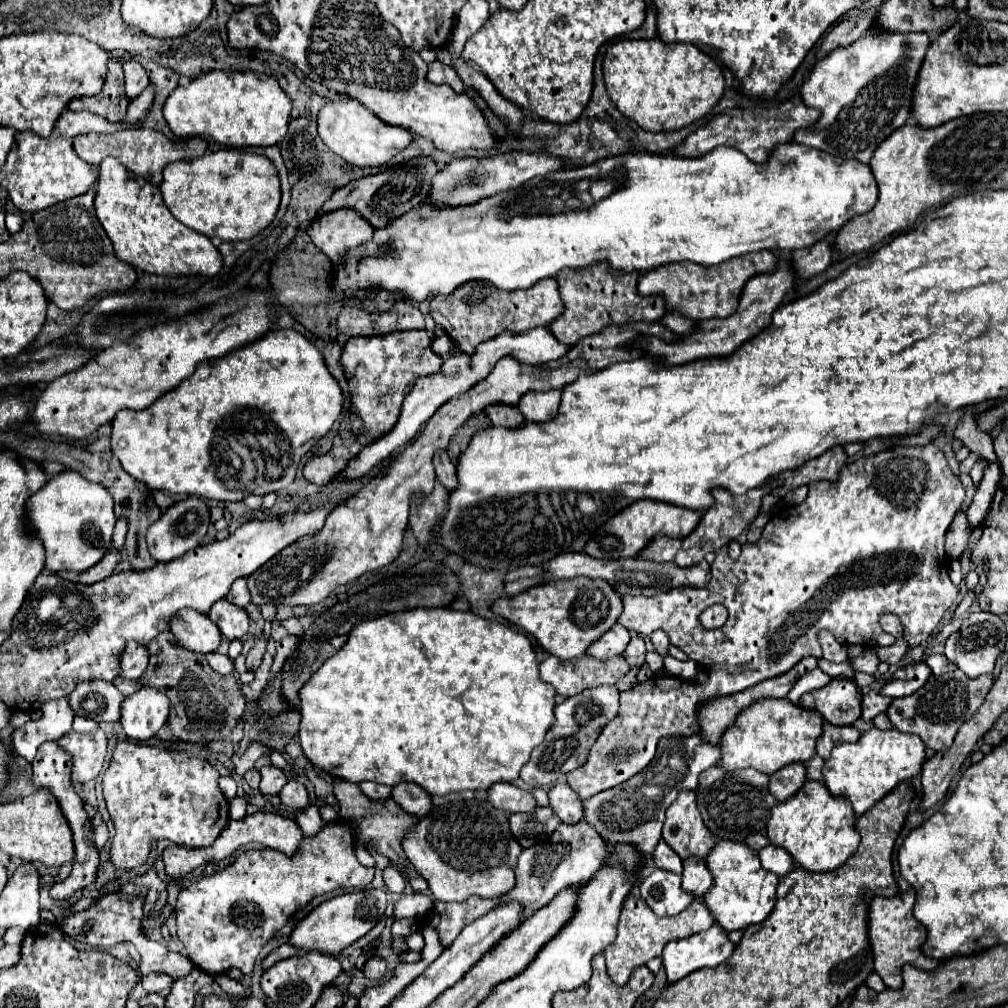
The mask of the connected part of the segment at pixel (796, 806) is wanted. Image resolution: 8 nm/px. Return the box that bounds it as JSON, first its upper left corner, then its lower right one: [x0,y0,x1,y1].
[768,780,860,872]

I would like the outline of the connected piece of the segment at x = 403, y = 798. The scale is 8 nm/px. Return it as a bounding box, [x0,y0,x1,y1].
[392,782,432,818]

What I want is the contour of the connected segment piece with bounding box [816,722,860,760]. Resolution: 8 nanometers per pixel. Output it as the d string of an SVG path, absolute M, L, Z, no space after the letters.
M826 722L824 734L818 738L816 754L822 756L824 760L828 760L834 746L838 746L842 742L856 742L858 738L860 738L860 732L854 726L832 726Z

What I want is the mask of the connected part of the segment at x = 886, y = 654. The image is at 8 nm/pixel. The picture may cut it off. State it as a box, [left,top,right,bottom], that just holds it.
[876,636,908,664]

